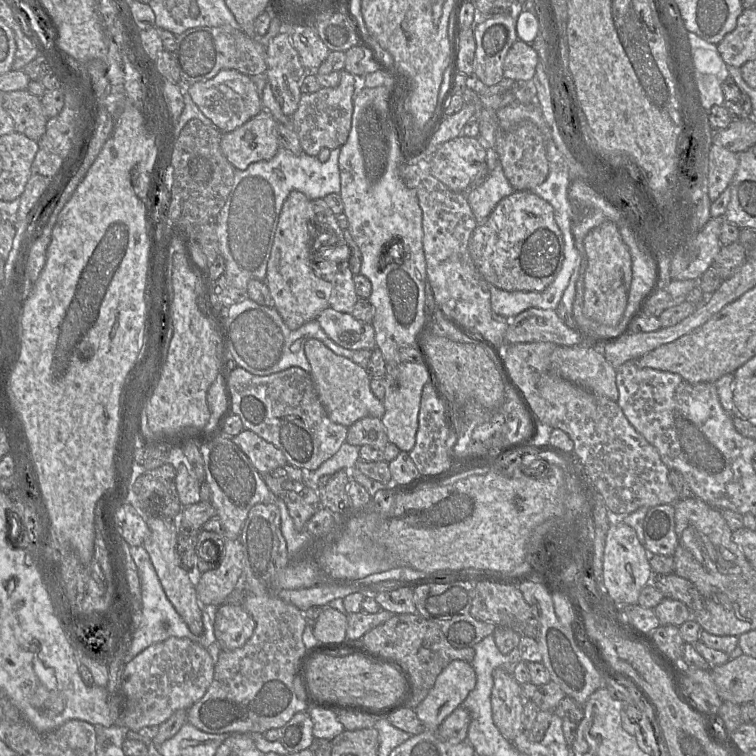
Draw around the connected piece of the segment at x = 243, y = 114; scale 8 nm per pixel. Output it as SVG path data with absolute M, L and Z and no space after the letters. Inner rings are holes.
M222 69L213 78L184 89L221 133L234 131L262 111L262 102L255 83L249 76L235 69Z

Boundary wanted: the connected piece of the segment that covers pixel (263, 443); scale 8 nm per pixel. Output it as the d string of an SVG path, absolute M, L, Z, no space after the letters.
M243 429L241 433L232 438L232 441L248 457L259 473L270 472L288 463L284 454L275 445L251 430Z

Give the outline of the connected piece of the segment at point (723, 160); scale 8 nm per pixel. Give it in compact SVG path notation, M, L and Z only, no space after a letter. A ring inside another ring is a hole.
M712 144L708 157L708 194L711 202L729 186L738 163L738 154Z

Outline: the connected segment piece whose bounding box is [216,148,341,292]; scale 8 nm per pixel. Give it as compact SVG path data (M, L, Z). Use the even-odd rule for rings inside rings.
M280 148L270 160L250 164L245 170L235 170L234 182L226 203L216 218L216 235L219 244L219 254L225 260L224 275L228 282L239 291L246 292L247 284L255 279L265 281L267 264L270 258L276 228L283 204L293 190L305 194L311 201L324 199L330 193L340 194L341 180L339 171L340 148L334 148L326 162L320 162L317 156L305 152L295 155Z

